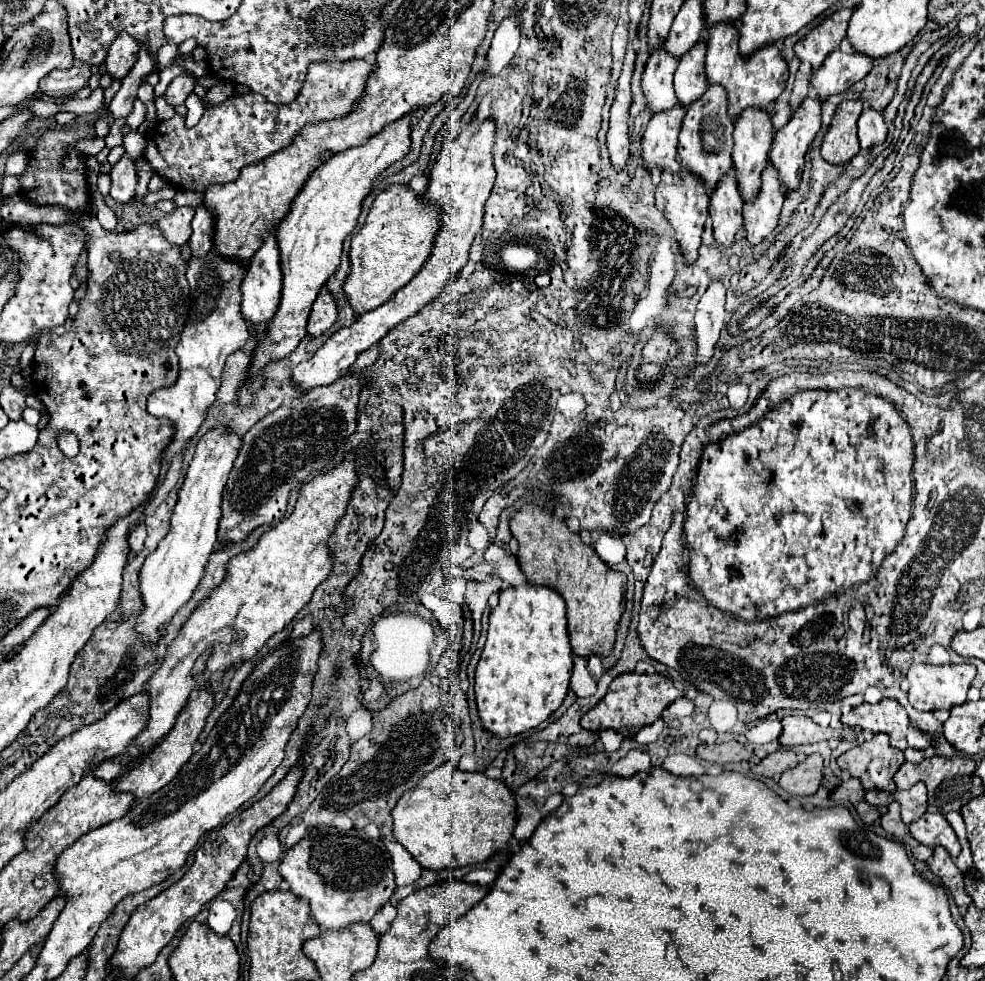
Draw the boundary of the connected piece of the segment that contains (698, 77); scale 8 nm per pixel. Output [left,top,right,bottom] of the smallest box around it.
[674,43,706,107]

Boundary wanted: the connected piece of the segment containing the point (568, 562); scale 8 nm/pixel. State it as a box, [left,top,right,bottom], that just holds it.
[510,505,626,657]

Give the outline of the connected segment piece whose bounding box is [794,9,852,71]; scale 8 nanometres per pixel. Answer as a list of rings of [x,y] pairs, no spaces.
[[[840,9],[826,17],[818,27],[814,27],[806,37],[802,37],[794,51],[800,57],[800,61],[808,61],[812,69],[816,71],[828,53],[838,49],[842,39],[846,37],[848,21],[850,21],[852,9]]]

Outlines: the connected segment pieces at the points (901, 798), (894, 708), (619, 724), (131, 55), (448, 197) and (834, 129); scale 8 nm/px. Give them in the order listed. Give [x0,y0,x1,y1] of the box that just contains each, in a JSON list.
[[894,783,928,825],[854,699,912,751],[582,673,684,739],[106,33,138,79],[292,117,494,391],[822,101,862,165]]

